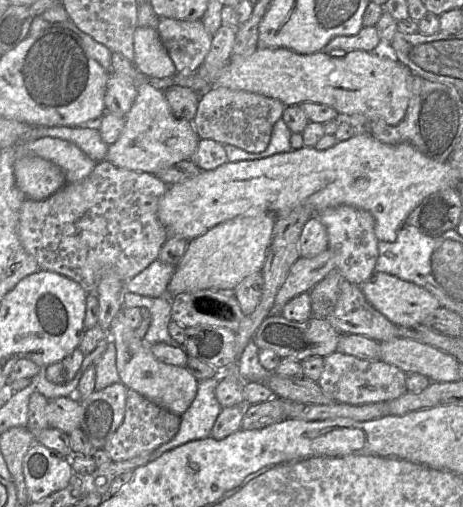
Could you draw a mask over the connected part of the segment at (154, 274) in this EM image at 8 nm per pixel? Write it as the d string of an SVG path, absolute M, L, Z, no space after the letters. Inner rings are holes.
M156 259L146 269L128 281L124 290L147 297L161 297L167 293L167 285L175 270L176 266Z

